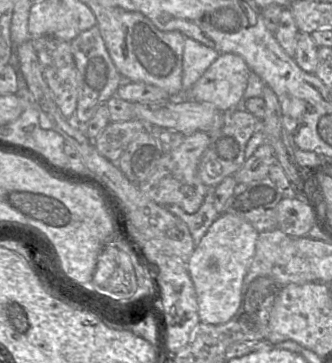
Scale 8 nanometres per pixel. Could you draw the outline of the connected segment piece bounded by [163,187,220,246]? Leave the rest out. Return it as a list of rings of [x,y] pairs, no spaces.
[[[209,187],[208,194],[201,207],[194,214],[185,212],[178,205],[171,204],[169,206],[163,206],[170,213],[179,217],[186,223],[196,246],[220,215],[214,208],[214,188],[215,187]]]

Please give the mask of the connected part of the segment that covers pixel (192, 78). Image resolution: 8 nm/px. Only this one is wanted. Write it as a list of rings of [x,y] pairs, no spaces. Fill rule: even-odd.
[[[192,38],[185,39],[183,51],[182,92],[190,89],[220,53]]]

